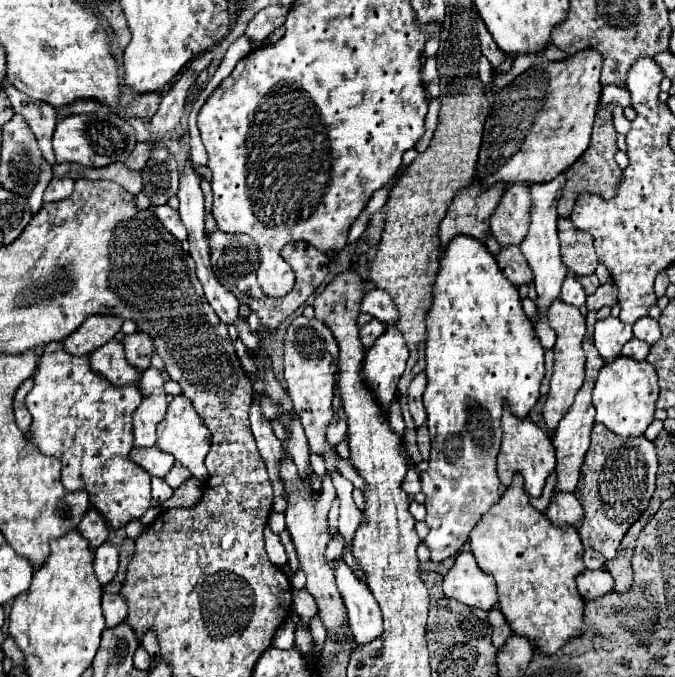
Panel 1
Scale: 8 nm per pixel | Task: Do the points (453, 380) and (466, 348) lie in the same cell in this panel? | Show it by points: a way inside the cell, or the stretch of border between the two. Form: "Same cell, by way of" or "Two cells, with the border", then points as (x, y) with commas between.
Same cell, by way of (449, 379), (449, 364)

